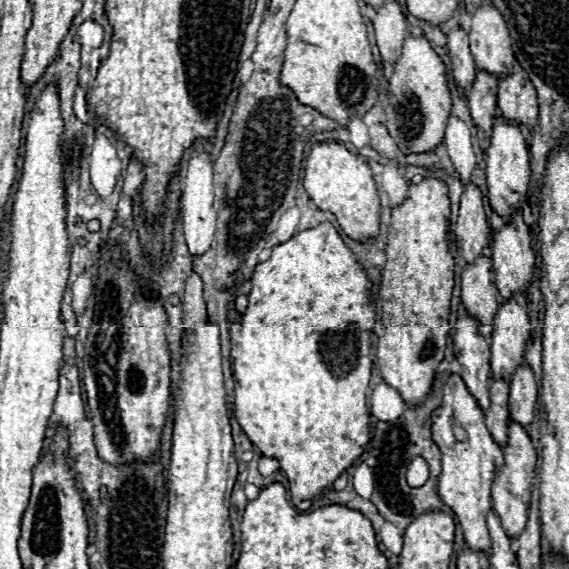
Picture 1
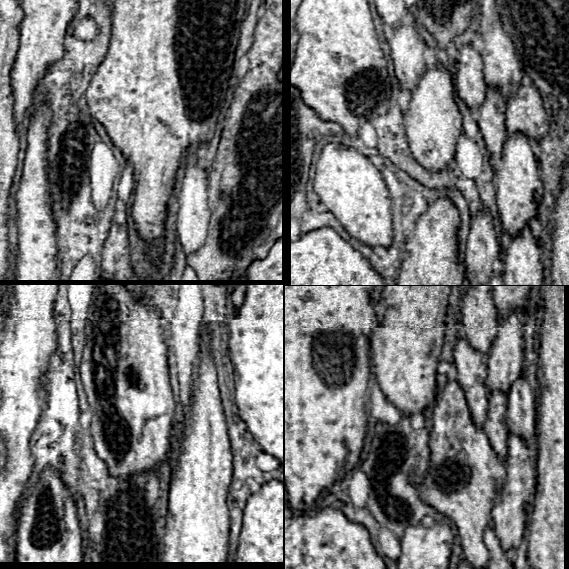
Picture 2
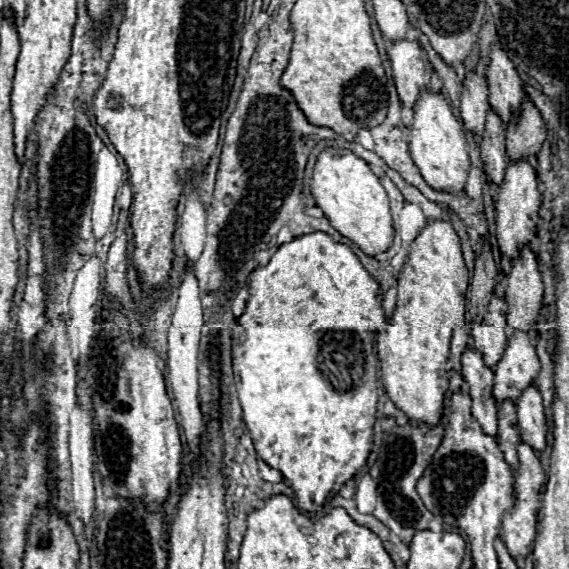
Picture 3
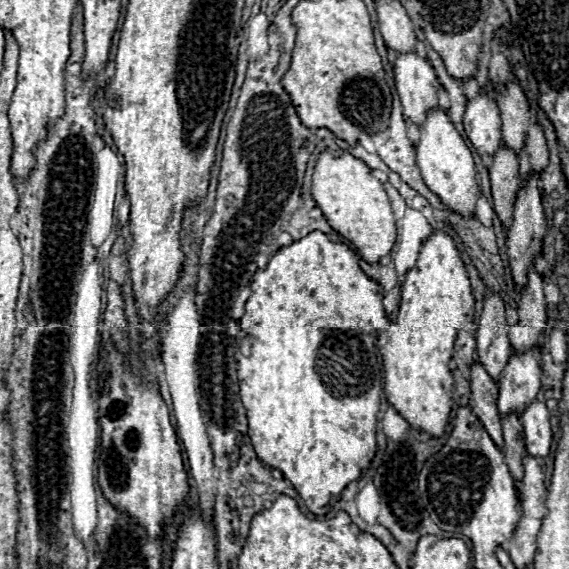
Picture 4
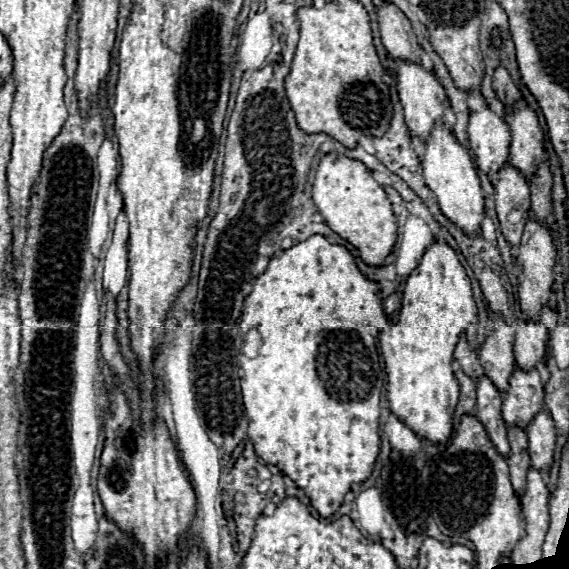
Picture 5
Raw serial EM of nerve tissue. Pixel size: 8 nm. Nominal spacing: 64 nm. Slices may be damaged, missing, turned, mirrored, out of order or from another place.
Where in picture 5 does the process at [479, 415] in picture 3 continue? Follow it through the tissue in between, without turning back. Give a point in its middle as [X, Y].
[489, 399]

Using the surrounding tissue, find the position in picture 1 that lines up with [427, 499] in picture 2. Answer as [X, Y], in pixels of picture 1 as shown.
[433, 498]

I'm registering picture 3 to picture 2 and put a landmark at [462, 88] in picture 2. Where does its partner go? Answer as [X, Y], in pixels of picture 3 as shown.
[456, 88]

